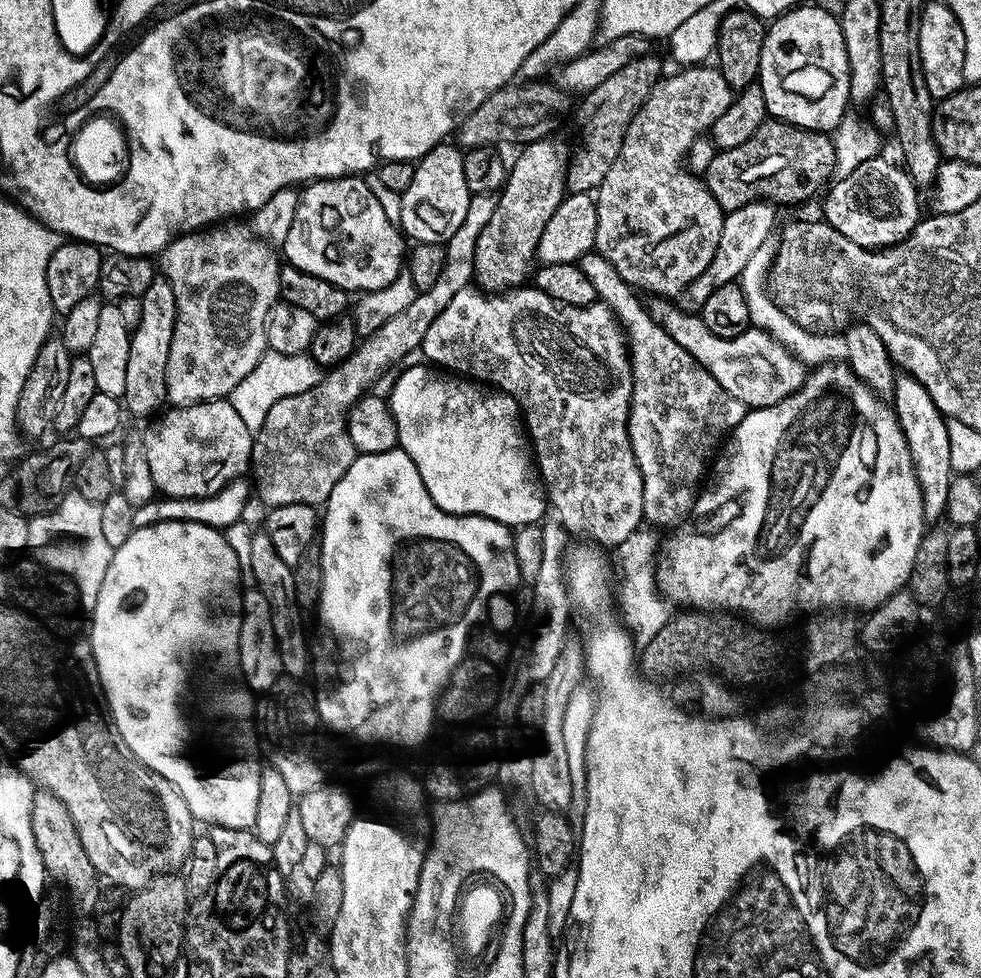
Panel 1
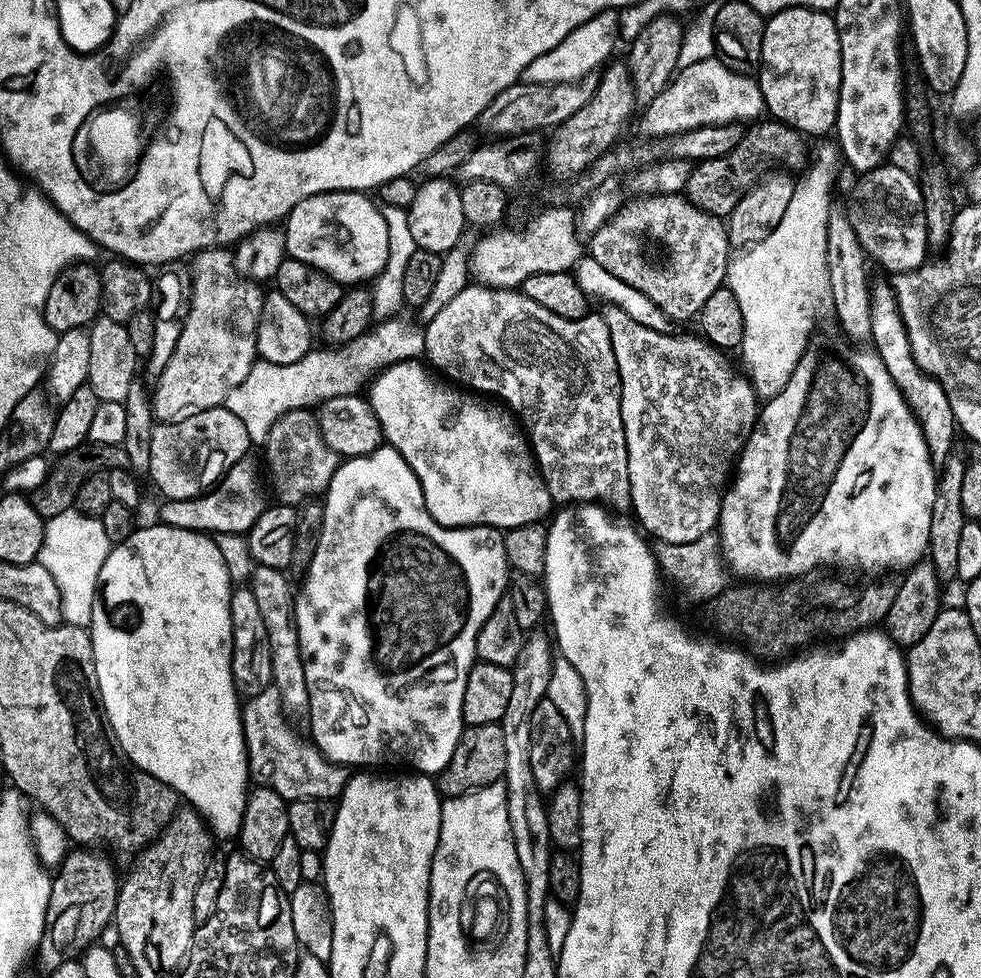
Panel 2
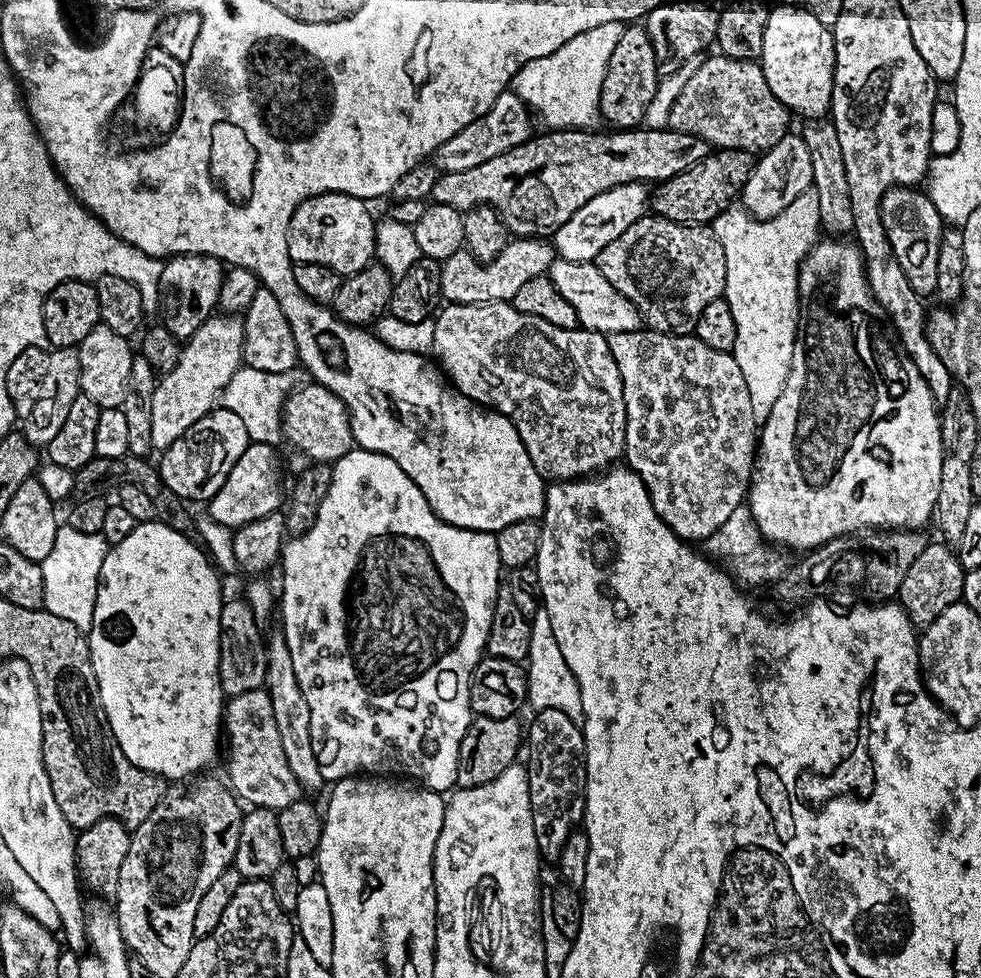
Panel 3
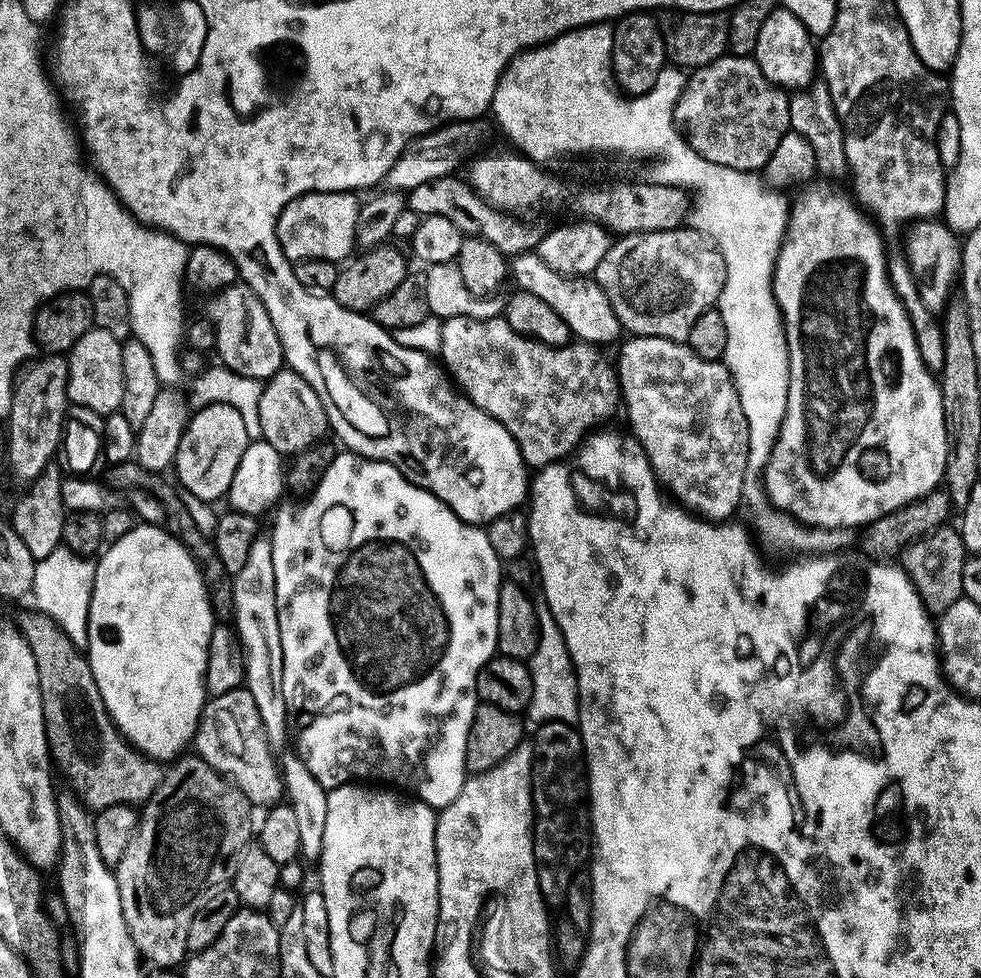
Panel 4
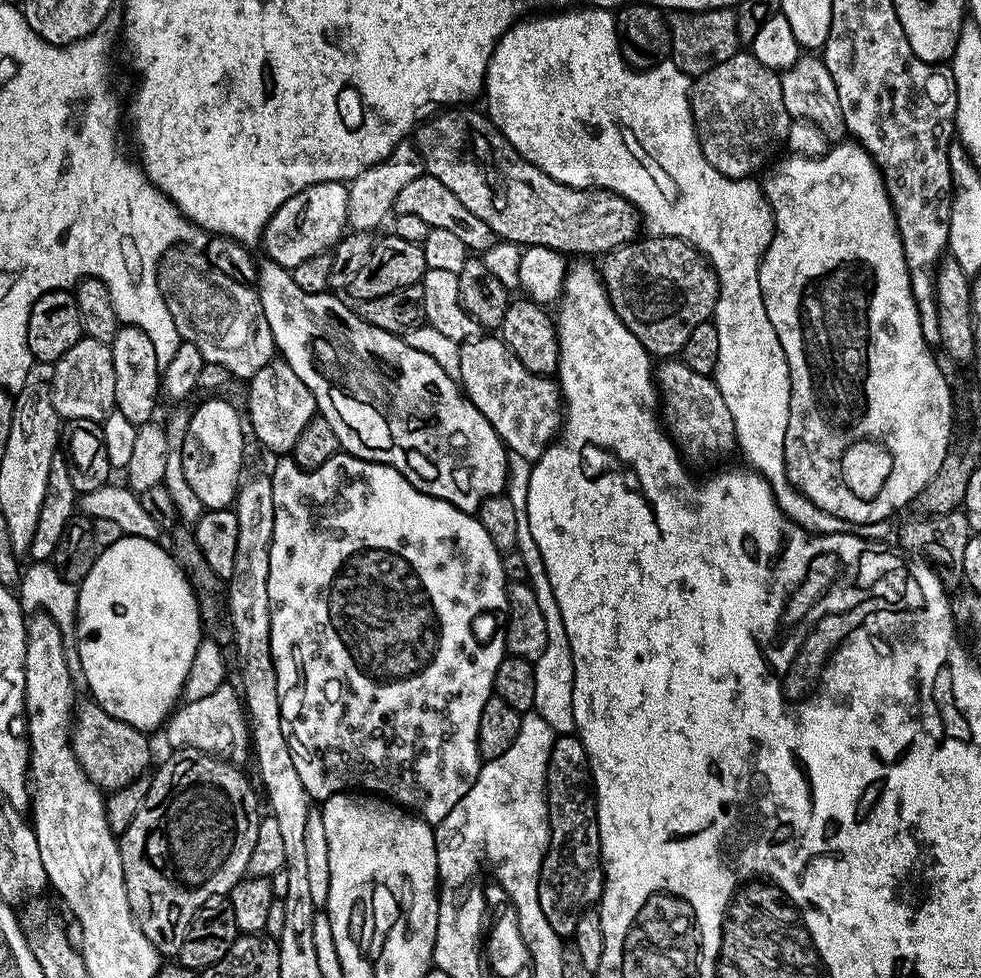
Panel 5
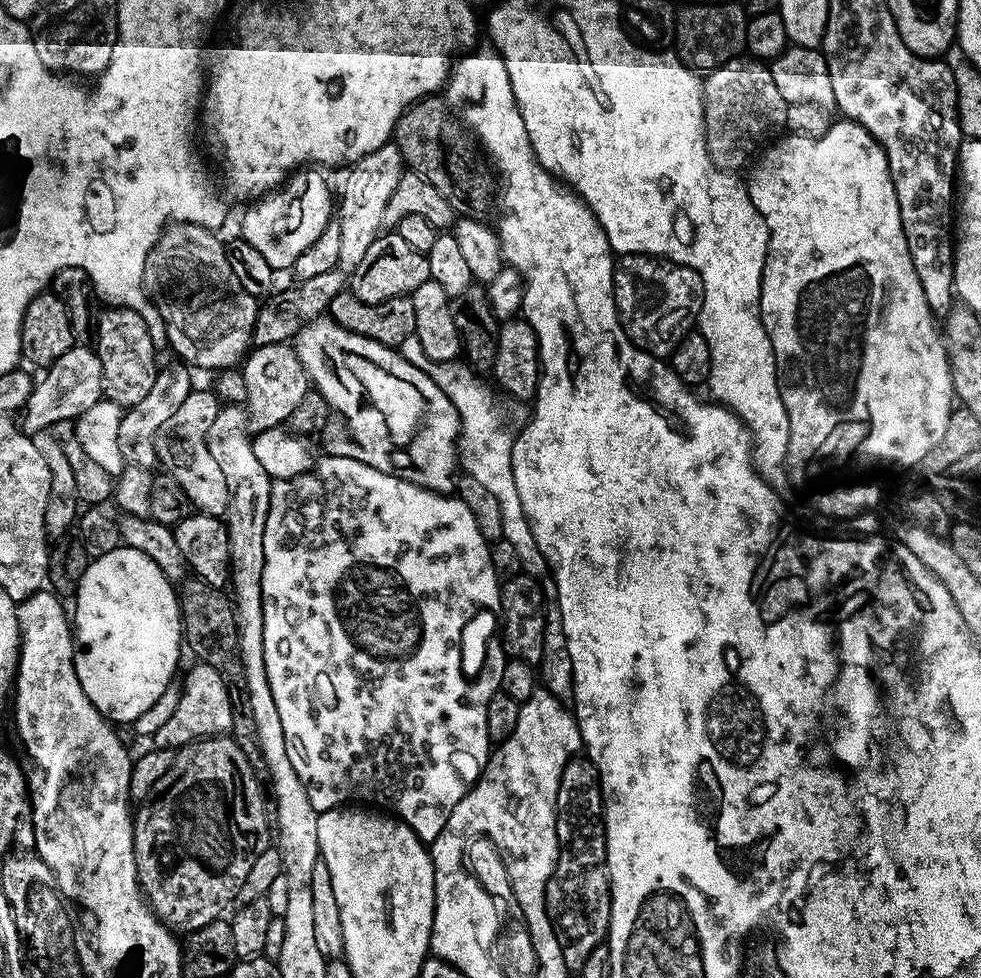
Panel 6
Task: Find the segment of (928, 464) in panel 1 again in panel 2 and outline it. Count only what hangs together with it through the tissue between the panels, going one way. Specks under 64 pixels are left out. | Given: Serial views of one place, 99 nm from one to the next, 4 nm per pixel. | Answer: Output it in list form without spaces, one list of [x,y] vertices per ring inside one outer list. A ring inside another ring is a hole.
[[[886,279],[871,285],[868,293],[870,298],[870,322],[872,334],[871,347],[882,358],[886,370],[893,382],[900,387],[900,393],[908,408],[916,415],[922,434],[926,438],[928,453],[932,456],[933,464],[939,466],[946,462],[946,458],[953,455],[952,442],[958,437],[954,410],[950,410],[950,398],[946,398],[946,390],[942,390],[940,383],[930,374],[926,374],[918,366],[914,354],[910,350],[910,338],[906,334],[906,326],[902,322],[902,314],[898,310],[896,291]]]

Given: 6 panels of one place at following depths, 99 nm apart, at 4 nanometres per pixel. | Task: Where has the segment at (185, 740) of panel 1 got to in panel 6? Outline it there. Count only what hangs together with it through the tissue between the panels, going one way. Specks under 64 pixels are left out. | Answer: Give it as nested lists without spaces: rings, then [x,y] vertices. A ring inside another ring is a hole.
[[[127,546],[116,548],[110,554],[102,554],[95,557],[89,563],[88,569],[82,574],[82,578],[79,584],[77,584],[74,593],[76,612],[74,608],[70,616],[70,623],[73,627],[72,639],[74,641],[72,661],[74,662],[74,670],[78,674],[78,682],[86,694],[86,698],[90,698],[90,702],[104,715],[104,719],[113,725],[131,725],[132,721],[138,718],[138,714],[146,714],[146,710],[150,710],[150,706],[154,706],[154,702],[158,702],[158,698],[162,698],[164,691],[173,687],[174,681],[172,679],[175,678],[176,667],[180,664],[180,648],[182,652],[182,641],[184,638],[184,622],[180,611],[180,599],[177,585],[166,578],[166,574],[158,566],[158,562],[154,562],[154,558],[142,554],[142,550],[134,550]]]

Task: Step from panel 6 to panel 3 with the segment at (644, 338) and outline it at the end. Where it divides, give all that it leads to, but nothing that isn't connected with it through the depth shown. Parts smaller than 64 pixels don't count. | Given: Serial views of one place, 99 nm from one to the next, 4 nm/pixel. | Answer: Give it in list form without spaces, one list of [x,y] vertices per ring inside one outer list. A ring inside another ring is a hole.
[[[645,214],[626,234],[614,238],[594,261],[606,274],[606,282],[618,290],[640,312],[641,321],[655,332],[670,336],[695,333],[698,314],[710,302],[721,299],[726,286],[726,258],[716,233],[708,226],[670,222],[664,216]]]

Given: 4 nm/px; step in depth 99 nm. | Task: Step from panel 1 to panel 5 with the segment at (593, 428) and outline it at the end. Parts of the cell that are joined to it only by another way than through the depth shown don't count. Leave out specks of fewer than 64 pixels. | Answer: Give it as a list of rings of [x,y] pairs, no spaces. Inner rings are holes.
[[[492,334],[482,336],[460,344],[458,383],[466,399],[487,418],[490,426],[494,426],[494,430],[499,434],[509,453],[534,462],[544,453],[545,448],[557,439],[562,428],[562,397],[557,381],[528,372],[526,366],[522,366],[522,362],[518,362],[515,354],[504,345],[503,339]]]

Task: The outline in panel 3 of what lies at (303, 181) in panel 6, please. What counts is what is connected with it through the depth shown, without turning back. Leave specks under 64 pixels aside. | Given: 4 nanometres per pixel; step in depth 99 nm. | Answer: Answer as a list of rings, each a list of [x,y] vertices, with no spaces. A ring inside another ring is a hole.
[[[323,192],[296,207],[288,227],[288,253],[298,264],[318,262],[330,266],[341,277],[362,270],[373,263],[376,254],[376,220],[368,213],[369,205],[356,196],[341,192]]]

